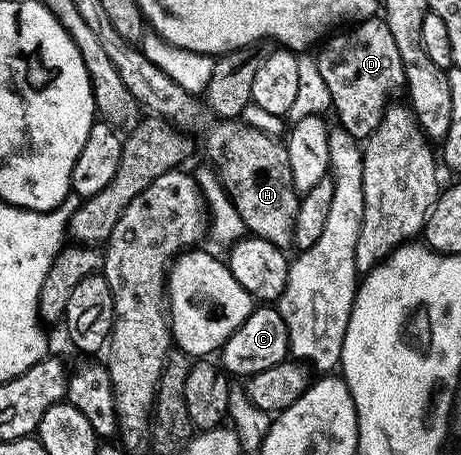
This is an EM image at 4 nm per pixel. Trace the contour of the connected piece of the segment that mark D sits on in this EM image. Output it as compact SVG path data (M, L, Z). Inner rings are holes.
M375 17L331 34L321 47L318 75L338 110L337 124L354 139L365 141L380 125L392 102L390 90L406 78L396 40L388 30L385 18Z

